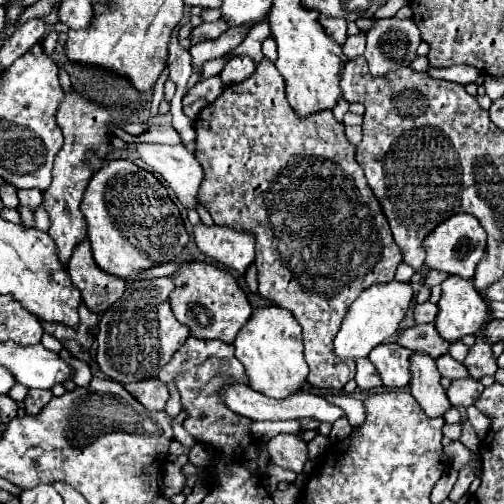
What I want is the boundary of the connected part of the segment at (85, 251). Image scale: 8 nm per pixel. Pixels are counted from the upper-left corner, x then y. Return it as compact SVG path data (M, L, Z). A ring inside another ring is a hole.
M88 240L76 246L68 264L68 274L72 278L72 284L82 292L82 302L86 308L96 314L106 312L106 308L110 308L110 304L114 304L126 288L126 282L122 278L110 276L94 264Z

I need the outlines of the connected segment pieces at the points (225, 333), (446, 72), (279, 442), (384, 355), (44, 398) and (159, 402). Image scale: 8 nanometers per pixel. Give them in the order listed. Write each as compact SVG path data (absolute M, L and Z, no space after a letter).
M204 262L182 264L182 268L174 274L174 284L176 288L170 296L172 312L182 324L190 328L190 334L194 338L218 338L222 342L232 344L236 334L252 314L250 302L244 290L234 280L234 276L212 264Z
M450 66L450 68L430 68L428 74L432 78L442 78L442 80L450 80L450 82L458 82L462 86L466 86L468 82L474 84L482 84L484 82L484 74L472 66Z
M278 434L272 440L268 440L268 452L270 460L282 468L302 472L306 460L308 460L308 448L306 442L296 434Z
M380 344L370 352L372 364L378 368L386 388L406 388L410 384L410 356L412 352L398 344Z
M30 390L30 394L26 396L24 404L26 404L26 412L28 414L38 414L52 398L52 392L50 390Z
M142 380L142 382L134 382L134 384L126 384L126 390L140 402L144 404L144 408L148 410L164 410L170 392L168 388L158 382L158 380Z

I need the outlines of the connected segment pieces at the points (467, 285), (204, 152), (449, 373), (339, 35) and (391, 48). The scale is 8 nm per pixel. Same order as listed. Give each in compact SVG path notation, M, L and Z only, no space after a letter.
M450 276L442 282L438 308L436 330L446 342L458 342L468 334L476 334L488 314L488 306L476 292L474 282L460 280L460 276Z
M264 58L248 80L226 86L222 96L198 114L194 128L194 156L206 172L200 188L202 204L212 214L214 224L230 226L254 236L254 266L258 270L260 284L258 292L262 298L270 300L270 304L290 310L302 326L304 356L310 366L310 388L344 388L344 384L354 378L356 362L338 360L338 356L334 356L334 336L338 334L350 302L358 298L358 292L376 282L394 280L396 266L402 262L402 254L392 238L388 220L354 158L356 148L344 136L344 124L334 120L332 110L298 120L286 102L280 72L268 58Z
M442 354L440 358L436 358L436 368L444 378L468 378L468 370L464 364L456 362L450 354Z
M318 16L318 22L320 22L320 26L326 30L326 34L332 38L332 40L336 40L338 44L342 44L346 38L348 38L348 34L346 34L346 20L342 20L340 16L338 18L330 18L330 16Z
M384 18L368 30L364 58L372 76L384 76L390 70L408 66L416 58L420 30L414 20Z

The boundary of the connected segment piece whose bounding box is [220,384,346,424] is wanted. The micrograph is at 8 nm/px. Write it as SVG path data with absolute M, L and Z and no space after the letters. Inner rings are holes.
M230 384L226 388L220 388L220 396L222 396L222 402L232 412L236 412L238 416L246 416L250 420L300 420L300 418L314 418L314 420L320 420L320 422L334 424L338 418L346 416L346 412L342 408L326 402L320 396L308 394L308 392L298 392L294 396L284 398L284 400L276 400L276 398L268 398L268 396L264 396L260 392L254 392L246 384Z

